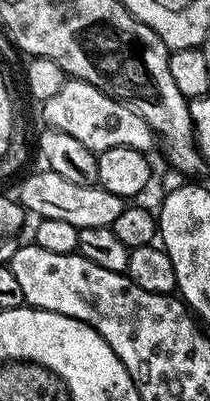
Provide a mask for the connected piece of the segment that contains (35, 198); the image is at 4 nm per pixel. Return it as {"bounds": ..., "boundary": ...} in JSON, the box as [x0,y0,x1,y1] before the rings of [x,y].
{"bounds":[16,169,127,227],"boundary":[[[41,169],[30,175],[16,192],[16,198],[31,216],[38,219],[55,219],[68,221],[79,227],[113,227],[116,217],[127,207],[127,200],[116,197],[116,193],[108,193],[108,189],[97,185],[76,185],[60,173],[49,169]]]}

